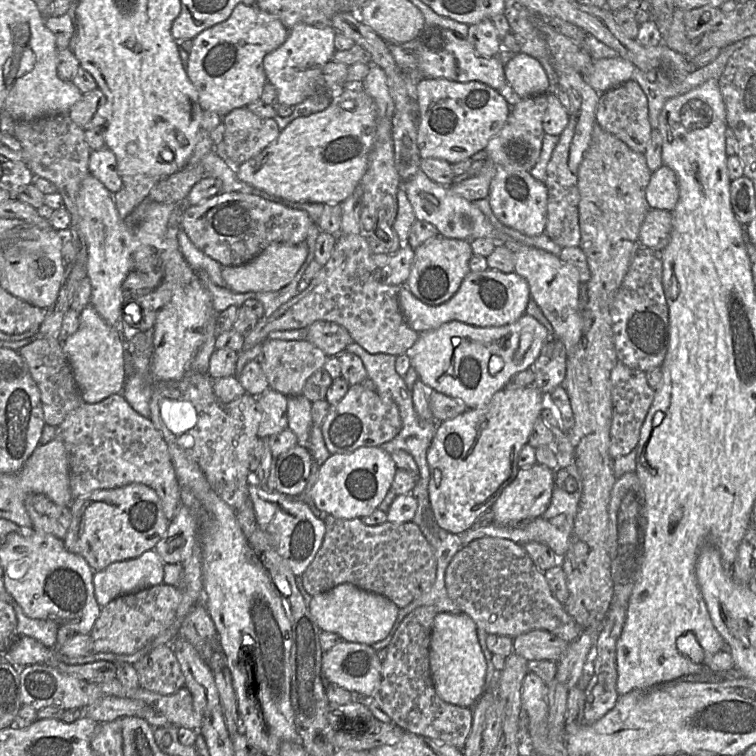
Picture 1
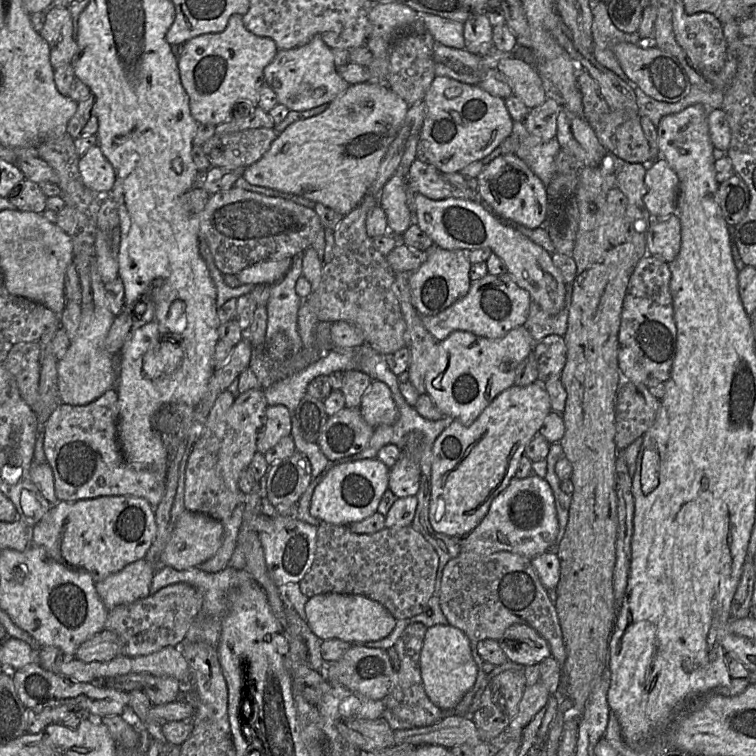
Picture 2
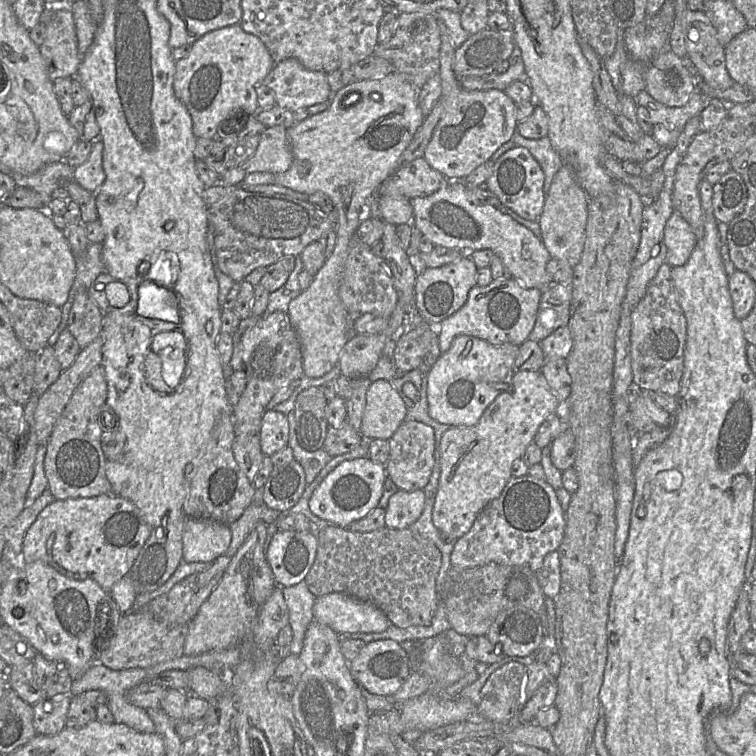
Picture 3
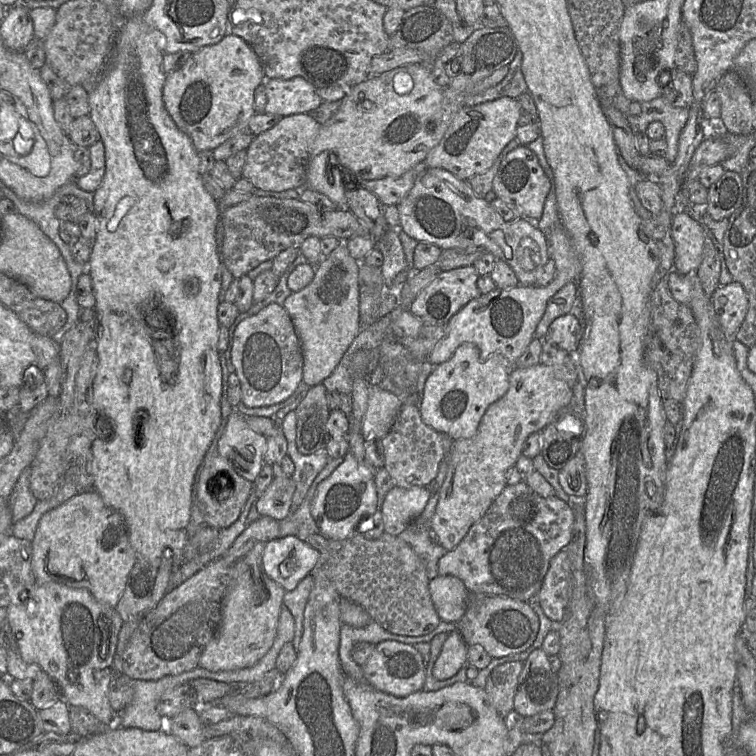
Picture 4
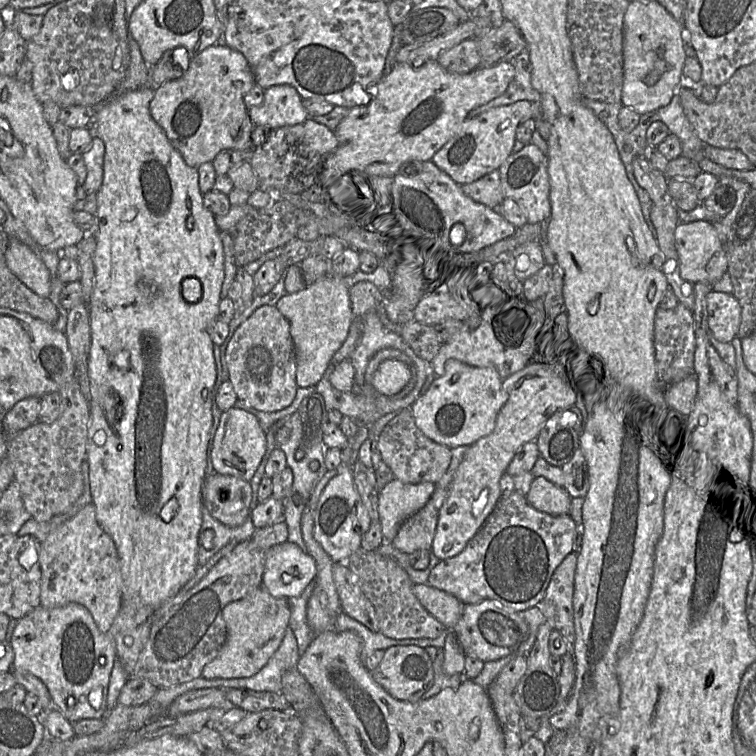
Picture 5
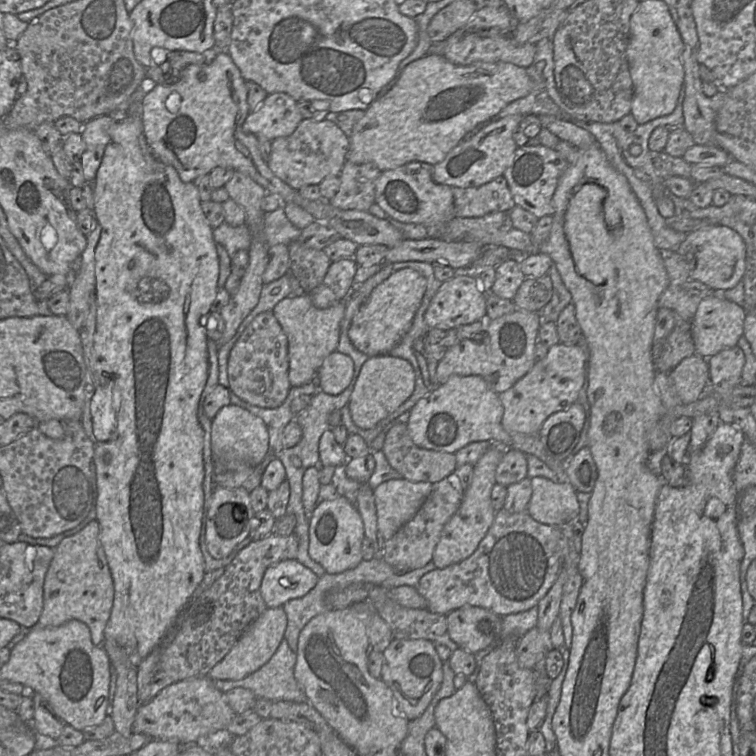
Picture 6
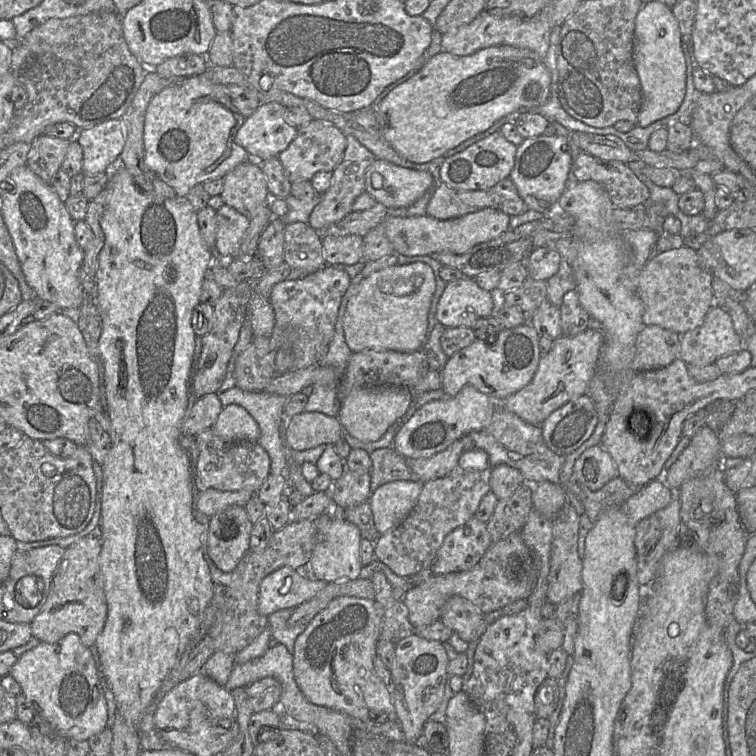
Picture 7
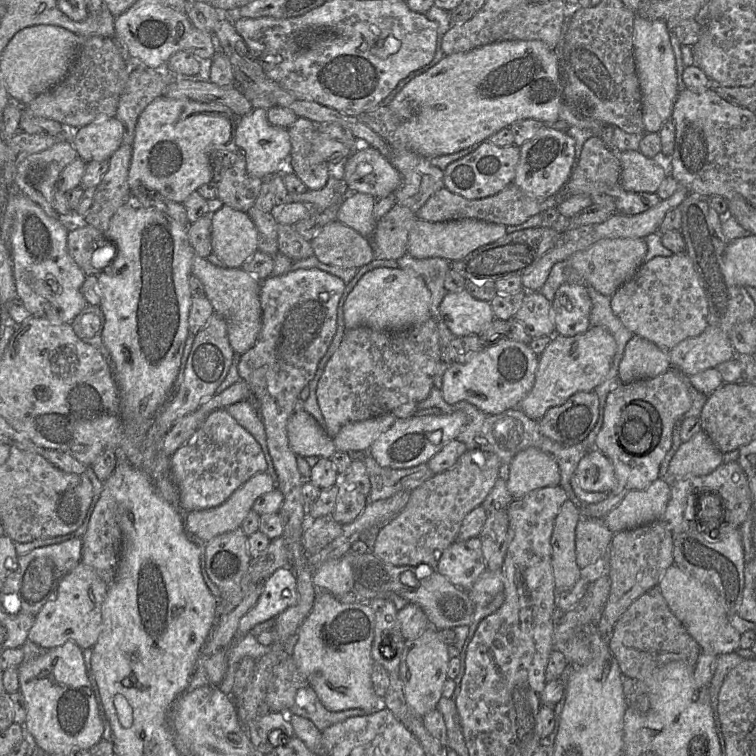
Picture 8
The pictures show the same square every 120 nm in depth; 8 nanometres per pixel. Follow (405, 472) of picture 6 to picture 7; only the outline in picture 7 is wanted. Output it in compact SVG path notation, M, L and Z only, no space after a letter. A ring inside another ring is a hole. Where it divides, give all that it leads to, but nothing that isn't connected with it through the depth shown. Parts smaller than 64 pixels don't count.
M459 439L429 458L406 458L406 463L418 475L419 481L425 483L449 474L458 465L462 452Z

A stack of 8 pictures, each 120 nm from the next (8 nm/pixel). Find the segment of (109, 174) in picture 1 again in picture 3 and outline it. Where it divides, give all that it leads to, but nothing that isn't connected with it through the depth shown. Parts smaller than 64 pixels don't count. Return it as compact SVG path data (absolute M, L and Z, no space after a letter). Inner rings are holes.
M95 139L88 159L73 171L74 180L94 194L102 186L106 177L103 168L103 149L103 141Z

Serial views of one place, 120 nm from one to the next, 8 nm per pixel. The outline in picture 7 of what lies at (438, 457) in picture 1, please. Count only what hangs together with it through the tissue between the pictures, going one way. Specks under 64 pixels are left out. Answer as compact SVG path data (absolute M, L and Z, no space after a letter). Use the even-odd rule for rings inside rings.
M587 328L573 337L560 335L552 341L549 352L542 355L532 380L501 403L524 421L541 425L556 409L584 395L596 373L604 333ZM472 517L445 537L432 565L433 574L444 575L473 569L491 543L486 523Z

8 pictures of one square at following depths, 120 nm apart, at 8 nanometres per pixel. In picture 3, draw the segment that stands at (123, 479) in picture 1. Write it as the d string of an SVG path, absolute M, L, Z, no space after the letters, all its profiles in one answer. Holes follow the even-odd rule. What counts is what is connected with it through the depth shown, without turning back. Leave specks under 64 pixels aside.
M97 366L73 393L52 430L46 444L44 468L48 489L56 500L112 494L101 449L101 437L108 431L103 431L98 424L99 416L115 418L113 410L106 406L107 393L104 369Z

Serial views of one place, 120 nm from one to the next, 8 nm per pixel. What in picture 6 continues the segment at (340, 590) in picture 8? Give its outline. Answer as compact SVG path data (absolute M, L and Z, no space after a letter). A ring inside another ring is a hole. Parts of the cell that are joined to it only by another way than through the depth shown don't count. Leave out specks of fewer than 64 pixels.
M338 495L323 501L314 509L309 528L309 555L329 574L353 569L363 560L364 534L364 524L359 511L347 498Z

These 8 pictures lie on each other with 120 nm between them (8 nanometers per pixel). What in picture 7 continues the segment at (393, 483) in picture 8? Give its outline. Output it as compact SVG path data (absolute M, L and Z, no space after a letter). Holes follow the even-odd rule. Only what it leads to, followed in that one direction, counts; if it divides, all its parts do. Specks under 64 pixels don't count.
M382 448L370 453L370 496L382 485L394 481L419 481L406 463L406 458L393 448Z

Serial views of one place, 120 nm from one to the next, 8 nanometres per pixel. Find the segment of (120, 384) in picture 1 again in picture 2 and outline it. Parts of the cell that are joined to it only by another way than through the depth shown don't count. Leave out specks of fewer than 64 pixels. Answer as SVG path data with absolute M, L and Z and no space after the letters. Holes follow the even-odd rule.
M79 252L74 256L74 263L82 288L80 325L66 354L57 362L57 373L62 403L86 405L99 398L107 390L116 387L113 355L105 347L105 339L115 315L109 309L96 255L91 255L90 252Z

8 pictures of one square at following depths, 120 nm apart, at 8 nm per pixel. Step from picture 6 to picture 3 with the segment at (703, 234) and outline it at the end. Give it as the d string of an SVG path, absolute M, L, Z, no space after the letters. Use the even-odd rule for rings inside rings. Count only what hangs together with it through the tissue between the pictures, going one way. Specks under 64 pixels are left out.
M674 211L664 229L664 243L667 249L666 263L671 267L684 265L693 252L698 239L690 224Z

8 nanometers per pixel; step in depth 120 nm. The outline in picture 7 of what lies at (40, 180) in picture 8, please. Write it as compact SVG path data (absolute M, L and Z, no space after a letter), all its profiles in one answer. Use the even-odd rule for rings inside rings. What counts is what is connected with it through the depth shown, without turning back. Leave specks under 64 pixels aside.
M42 134L37 136L30 144L27 166L43 182L51 185L66 156L69 143L70 141L65 139Z

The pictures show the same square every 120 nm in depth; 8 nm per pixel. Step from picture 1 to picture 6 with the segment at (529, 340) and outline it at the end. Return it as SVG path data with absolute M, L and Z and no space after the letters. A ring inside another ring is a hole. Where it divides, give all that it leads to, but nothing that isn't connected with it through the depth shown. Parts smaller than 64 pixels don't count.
M451 375L430 394L420 399L410 410L407 423L412 441L421 448L456 453L472 442L489 441L515 449L525 455L535 455L542 460L558 478L565 478L565 463L550 456L538 434L507 432L502 426L504 407L487 381L479 375Z

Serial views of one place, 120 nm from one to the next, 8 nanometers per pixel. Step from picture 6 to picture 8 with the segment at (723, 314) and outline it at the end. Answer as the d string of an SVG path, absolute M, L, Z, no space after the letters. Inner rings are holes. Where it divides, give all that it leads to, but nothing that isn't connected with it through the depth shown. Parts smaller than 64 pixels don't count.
M709 324L699 335L681 341L669 351L671 367L685 376L716 368L735 356L729 335Z

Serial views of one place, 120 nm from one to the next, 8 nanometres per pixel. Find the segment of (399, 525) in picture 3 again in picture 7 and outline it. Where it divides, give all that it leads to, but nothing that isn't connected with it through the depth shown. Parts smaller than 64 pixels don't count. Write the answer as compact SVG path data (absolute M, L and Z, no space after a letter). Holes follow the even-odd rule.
M394 481L380 486L369 498L374 524L384 534L404 521L422 491L423 482Z

